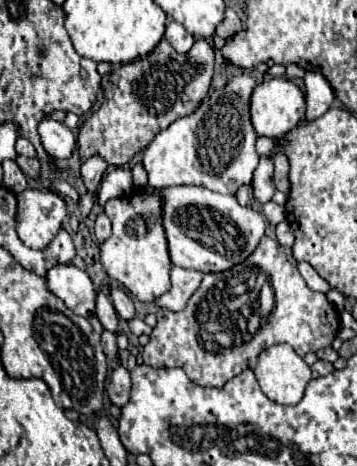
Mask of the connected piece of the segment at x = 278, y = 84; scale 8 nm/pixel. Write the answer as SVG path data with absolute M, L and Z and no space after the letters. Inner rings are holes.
M273 77L255 87L251 97L251 121L257 135L281 137L287 135L305 117L305 93L287 77Z

